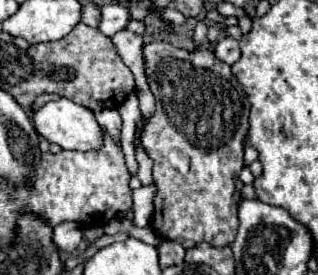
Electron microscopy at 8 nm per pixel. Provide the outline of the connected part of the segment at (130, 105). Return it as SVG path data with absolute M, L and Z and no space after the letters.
M132 92L126 102L118 108L120 116L122 116L122 150L126 156L126 166L130 170L130 174L138 172L138 162L134 158L134 134L136 134L136 126L140 122L140 110L138 110L138 96L136 92Z

